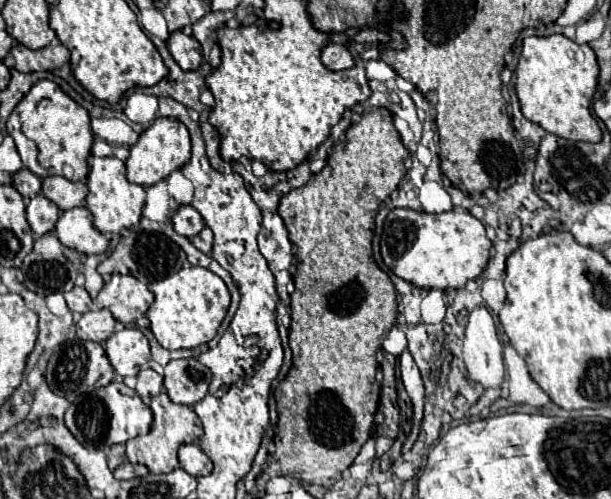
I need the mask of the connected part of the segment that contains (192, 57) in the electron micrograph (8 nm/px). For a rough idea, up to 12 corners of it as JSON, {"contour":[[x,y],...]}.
{"contour":[[181,30],[167,40],[173,60],[183,70],[199,70],[201,44]]}

